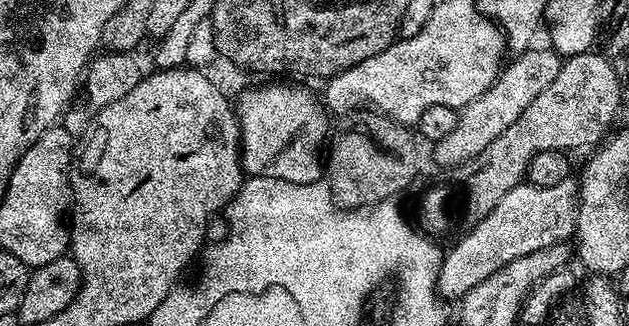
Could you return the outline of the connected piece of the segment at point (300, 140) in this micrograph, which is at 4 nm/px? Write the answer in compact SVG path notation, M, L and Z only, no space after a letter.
M271 85L263 89L247 90L235 101L235 112L237 124L241 126L241 167L246 174L284 179L287 183L315 183L322 180L323 150L330 136L330 118L318 98L316 101L311 94L301 89L292 89L289 85Z

